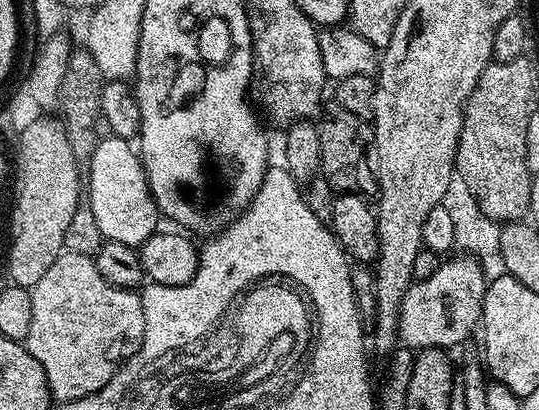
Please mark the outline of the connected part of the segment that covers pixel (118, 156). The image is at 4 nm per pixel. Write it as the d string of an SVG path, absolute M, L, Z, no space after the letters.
M115 136L99 140L88 172L88 208L96 219L103 238L135 247L141 247L145 241L150 240L159 228L160 214L154 194L150 191L150 181L146 178L142 158L135 146Z

